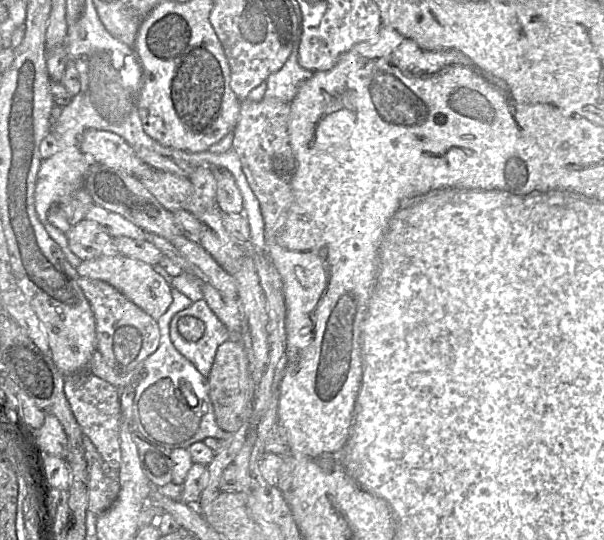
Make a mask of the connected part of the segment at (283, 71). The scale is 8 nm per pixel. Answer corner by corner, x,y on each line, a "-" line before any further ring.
294,47
282,68
267,78
264,98
276,102
291,103
301,84
311,78
314,73
299,64
298,47

